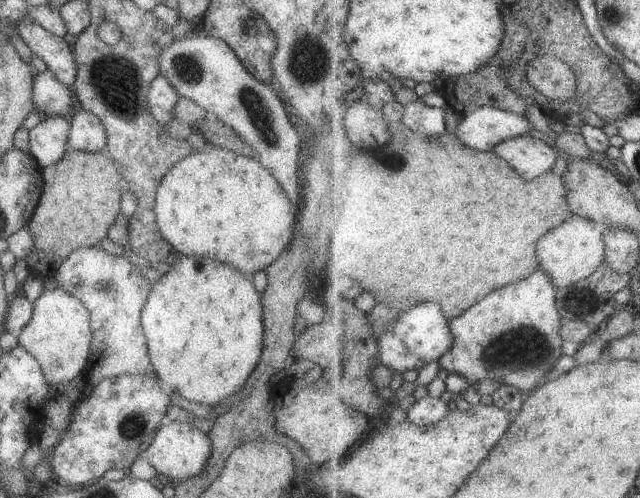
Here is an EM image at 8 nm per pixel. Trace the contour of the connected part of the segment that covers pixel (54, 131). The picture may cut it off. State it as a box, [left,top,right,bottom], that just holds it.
[28,115,70,168]

